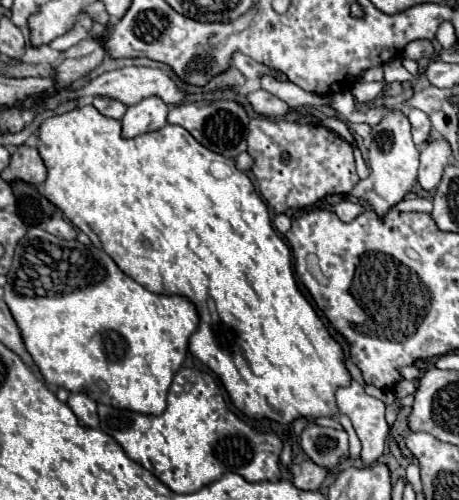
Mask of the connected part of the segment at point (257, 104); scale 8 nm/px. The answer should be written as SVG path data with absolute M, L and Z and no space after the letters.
M263 89L249 93L247 101L253 107L253 111L263 115L263 117L283 117L289 111L287 103L283 103L281 99L277 99L275 95L271 95Z

